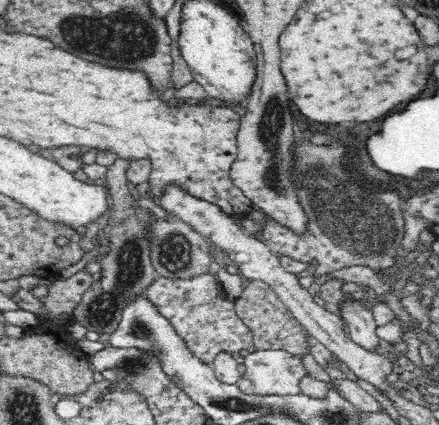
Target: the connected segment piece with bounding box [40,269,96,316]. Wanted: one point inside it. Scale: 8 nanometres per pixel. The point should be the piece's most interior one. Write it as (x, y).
(63, 295)

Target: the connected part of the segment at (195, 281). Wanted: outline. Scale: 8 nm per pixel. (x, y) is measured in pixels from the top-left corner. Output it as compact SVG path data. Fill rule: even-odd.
M208 273L190 278L159 275L143 292L159 306L162 315L174 323L174 329L186 340L193 353L208 363L222 350L236 352L255 346L254 332L250 325L246 325L246 322L238 317L235 304L223 298L217 277Z

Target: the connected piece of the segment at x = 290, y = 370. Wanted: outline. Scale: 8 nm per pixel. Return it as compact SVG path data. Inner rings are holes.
M262 350L249 353L244 358L245 371L243 376L252 381L255 388L255 394L260 396L296 396L299 395L299 381L306 376L301 357L290 354L287 350Z

